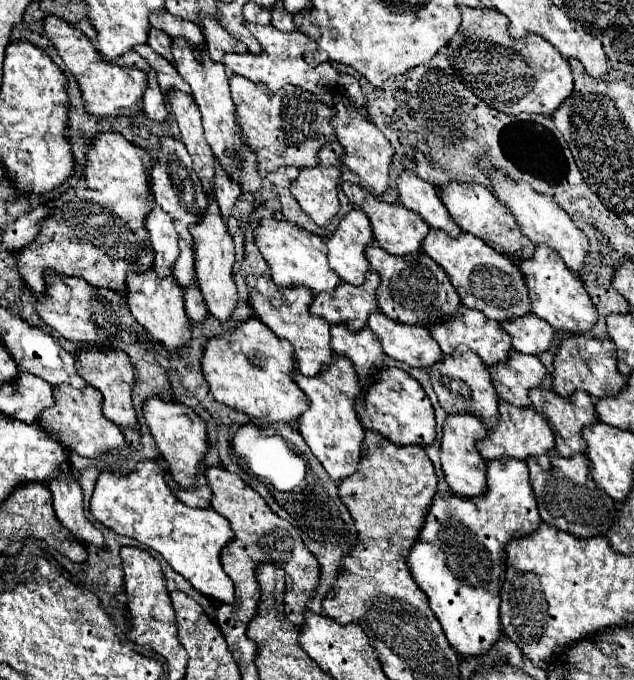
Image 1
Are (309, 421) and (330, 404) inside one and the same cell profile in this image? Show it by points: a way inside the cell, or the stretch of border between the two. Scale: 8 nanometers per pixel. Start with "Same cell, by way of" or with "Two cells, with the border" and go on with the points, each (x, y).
Same cell, by way of (319, 410)

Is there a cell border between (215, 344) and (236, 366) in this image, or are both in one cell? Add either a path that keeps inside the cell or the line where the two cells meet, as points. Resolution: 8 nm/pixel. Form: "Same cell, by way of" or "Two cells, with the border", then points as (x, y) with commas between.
Same cell, by way of (224, 354)

